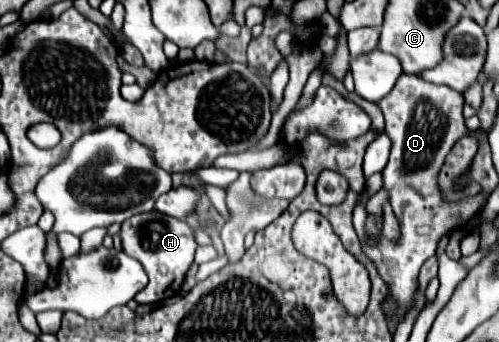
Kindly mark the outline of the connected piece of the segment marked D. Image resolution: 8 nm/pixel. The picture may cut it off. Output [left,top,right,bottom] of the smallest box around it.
[364,74,482,322]

